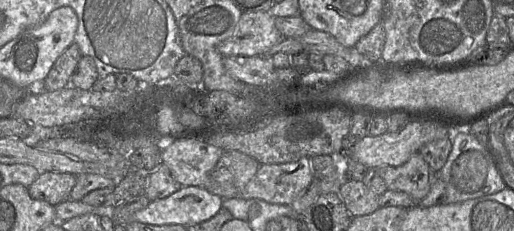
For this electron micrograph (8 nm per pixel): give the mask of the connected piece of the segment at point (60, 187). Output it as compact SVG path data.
M45 172L28 187L31 198L56 206L70 198L77 176L71 173Z

